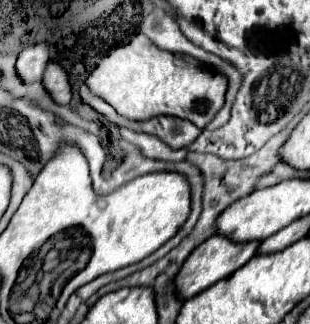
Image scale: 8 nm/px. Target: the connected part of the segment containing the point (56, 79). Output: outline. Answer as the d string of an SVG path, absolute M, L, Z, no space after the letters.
M49 62L41 84L45 86L45 90L49 92L49 96L53 98L55 104L69 104L71 86L67 80L67 72L61 66L57 66L55 62Z

